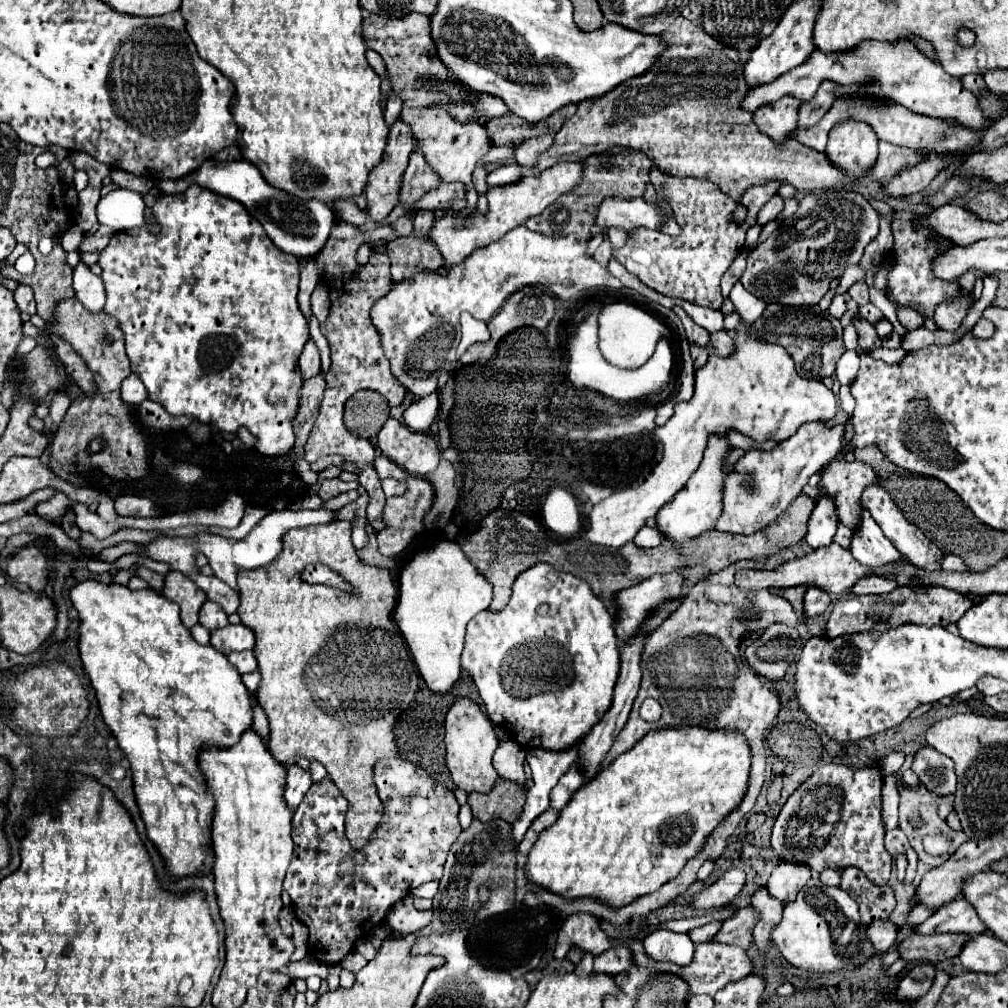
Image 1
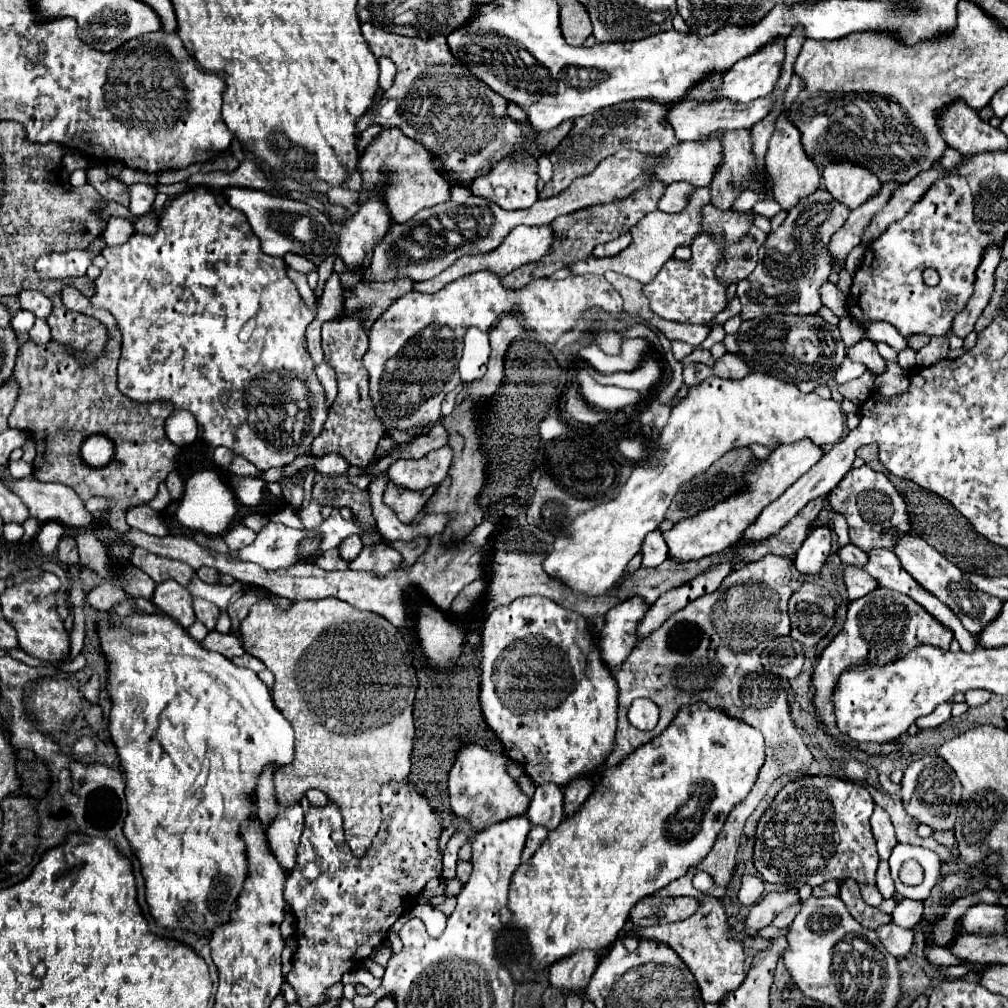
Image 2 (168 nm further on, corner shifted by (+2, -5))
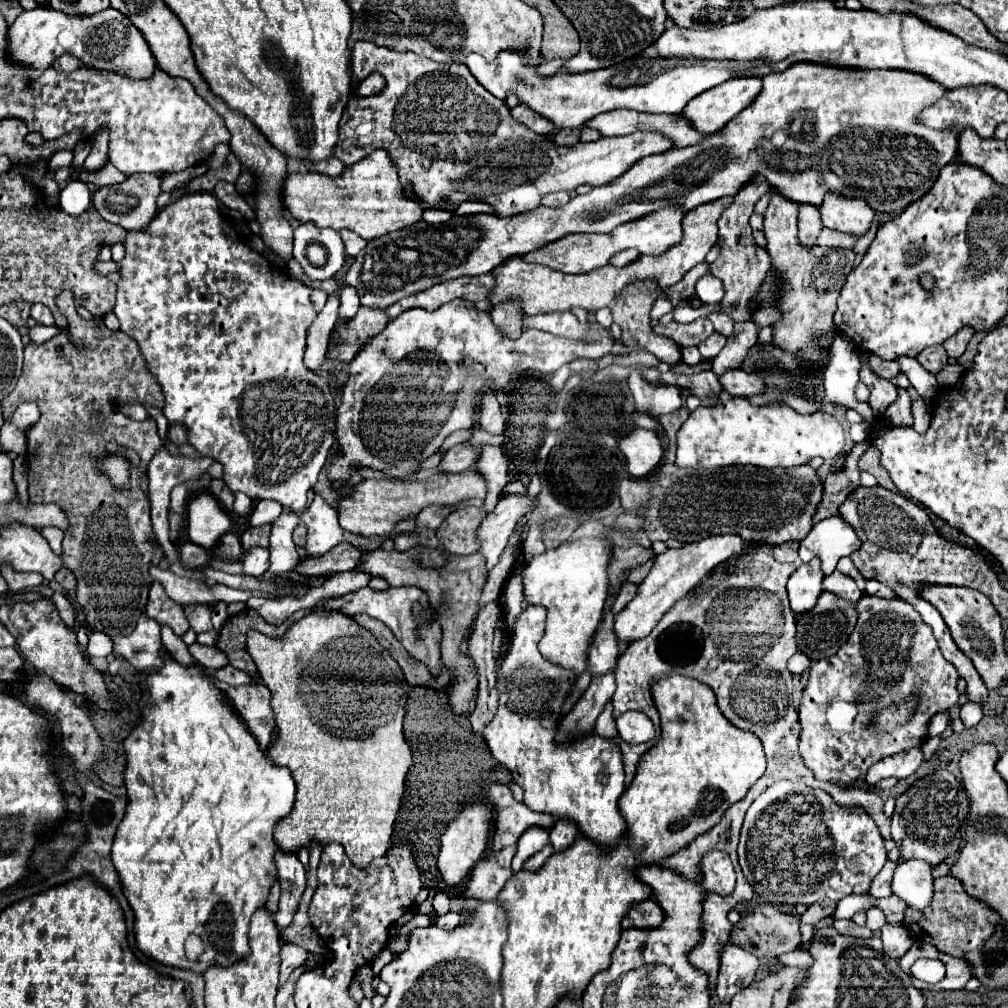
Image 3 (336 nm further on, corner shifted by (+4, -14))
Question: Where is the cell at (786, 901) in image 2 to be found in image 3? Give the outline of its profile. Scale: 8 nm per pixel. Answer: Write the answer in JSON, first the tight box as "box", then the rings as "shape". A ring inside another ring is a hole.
{"box":[716,943,760,1003],"shape":[[[732,943],[726,945],[720,957],[720,971],[716,981],[716,997],[720,1003],[730,1003],[730,999],[746,989],[756,975],[760,961],[746,953],[742,947],[736,947]]]}

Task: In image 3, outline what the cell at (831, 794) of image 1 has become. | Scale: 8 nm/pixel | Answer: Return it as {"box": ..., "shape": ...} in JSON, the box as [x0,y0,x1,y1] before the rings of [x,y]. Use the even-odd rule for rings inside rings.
{"box":[738,781,886,905],"shape":[[[778,781],[772,783],[746,811],[740,829],[738,861],[746,881],[766,901],[812,905],[824,897],[840,901],[848,895],[868,893],[870,881],[886,863],[886,847],[876,823],[862,811],[862,807],[840,807],[822,789],[808,787],[806,783]]]}

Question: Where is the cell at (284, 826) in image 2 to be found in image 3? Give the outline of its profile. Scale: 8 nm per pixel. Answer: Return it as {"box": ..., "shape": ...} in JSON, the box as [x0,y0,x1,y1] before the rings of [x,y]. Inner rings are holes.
{"box":[276,849,306,929],"shape":[[[278,849],[276,853],[276,867],[278,867],[280,889],[282,889],[276,923],[280,929],[284,929],[292,923],[292,917],[306,889],[306,871],[294,853],[284,853],[282,849]]]}

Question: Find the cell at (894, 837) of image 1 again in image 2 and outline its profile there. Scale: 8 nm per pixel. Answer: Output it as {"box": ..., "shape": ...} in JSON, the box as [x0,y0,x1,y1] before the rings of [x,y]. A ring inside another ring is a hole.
{"box":[876,860,894,898],"shape":[[[880,860],[880,864],[878,864],[876,886],[878,886],[878,890],[882,892],[884,898],[892,898],[894,896],[894,882],[892,882],[892,876],[890,876],[888,860]]]}

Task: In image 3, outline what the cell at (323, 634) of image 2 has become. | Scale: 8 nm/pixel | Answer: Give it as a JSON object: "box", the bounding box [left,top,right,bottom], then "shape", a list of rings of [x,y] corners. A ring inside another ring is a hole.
{"box":[246,611,412,867],"shape":[[[316,611],[316,613],[310,613],[310,615],[302,617],[300,621],[296,621],[288,629],[284,639],[272,639],[272,637],[266,637],[266,635],[262,635],[258,631],[248,631],[248,633],[250,633],[248,641],[246,641],[248,653],[252,655],[252,659],[254,659],[256,667],[258,667],[262,683],[272,691],[272,709],[274,709],[278,739],[268,749],[268,755],[270,755],[270,761],[274,765],[290,769],[290,773],[292,773],[292,777],[296,781],[296,803],[294,803],[294,809],[284,821],[280,821],[280,825],[276,827],[276,833],[274,833],[278,847],[284,849],[284,851],[296,851],[298,853],[304,847],[310,849],[312,843],[318,843],[322,847],[326,847],[330,843],[340,843],[354,867],[368,867],[376,857],[386,855],[386,851],[390,847],[392,825],[394,825],[394,819],[396,819],[396,813],[398,813],[398,807],[400,807],[400,799],[402,799],[402,793],[404,793],[404,777],[406,777],[408,767],[412,765],[412,751],[410,751],[410,745],[404,741],[404,735],[402,735],[402,719],[404,719],[404,713],[406,713],[404,707],[406,707],[406,699],[408,699],[408,691],[410,691],[402,669],[388,655],[388,651],[384,651],[380,647],[378,639],[370,631],[358,627],[358,623],[354,623],[346,615],[334,613],[334,611]],[[336,659],[342,661],[338,669],[342,669],[342,667],[348,669],[348,665],[350,665],[350,667],[354,667],[352,671],[358,671],[358,675],[356,673],[348,675],[348,671],[344,669],[338,675],[336,675],[336,671],[332,671],[332,673],[328,673],[332,677],[320,677],[320,667],[328,665],[330,661],[336,661]]]}

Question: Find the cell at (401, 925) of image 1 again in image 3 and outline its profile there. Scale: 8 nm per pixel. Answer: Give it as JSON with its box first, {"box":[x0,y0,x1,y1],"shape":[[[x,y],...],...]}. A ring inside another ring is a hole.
{"box":[464,847,514,901],"shape":[[[504,847],[502,851],[492,851],[486,859],[478,861],[470,881],[466,885],[464,897],[476,897],[480,901],[494,901],[504,883],[510,879],[514,847]]]}

